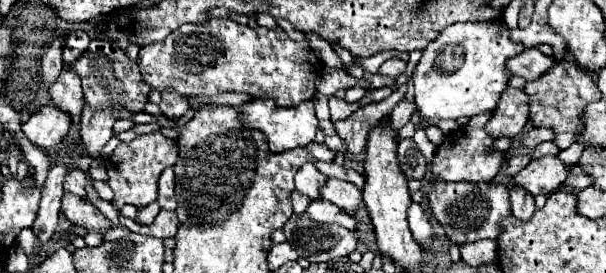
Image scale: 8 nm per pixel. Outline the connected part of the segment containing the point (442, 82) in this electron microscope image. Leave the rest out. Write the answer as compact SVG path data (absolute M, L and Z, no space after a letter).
M491 21L455 23L447 27L447 31L441 31L439 37L427 45L411 75L415 81L415 103L421 119L461 119L491 113L509 81L505 61L519 51L523 51L523 47L511 43L509 31L499 29L497 23Z

